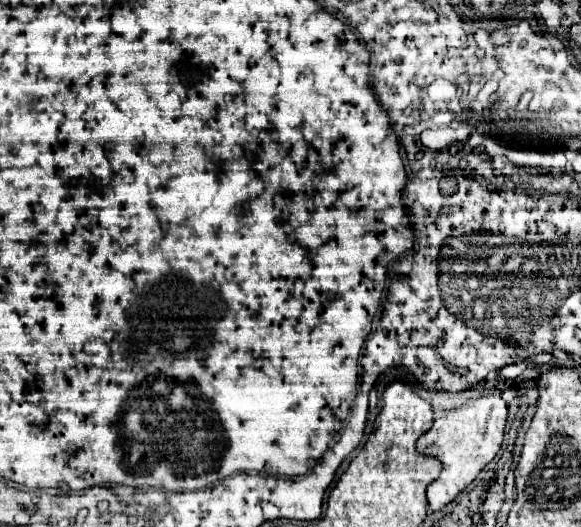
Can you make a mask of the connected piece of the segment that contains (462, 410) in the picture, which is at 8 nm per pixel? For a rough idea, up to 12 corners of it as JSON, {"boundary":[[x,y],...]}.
{"boundary":[[485,393],[443,411],[417,441],[443,463],[443,509],[499,453],[507,403]]}

